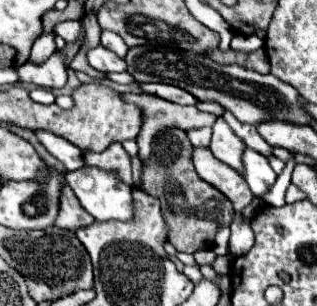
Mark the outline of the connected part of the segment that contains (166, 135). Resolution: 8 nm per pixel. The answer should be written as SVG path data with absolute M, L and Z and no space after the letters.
M177 128L163 130L155 136L153 152L143 162L143 170L141 170L141 190L145 190L149 196L159 198L161 202L161 214L169 228L167 240L179 252L189 252L189 254L211 248L215 232L219 228L219 218L225 218L225 226L229 226L233 216L233 206L229 198L225 198L219 190L215 190L197 176L191 162L191 152L193 152L193 144L189 142L183 130Z

